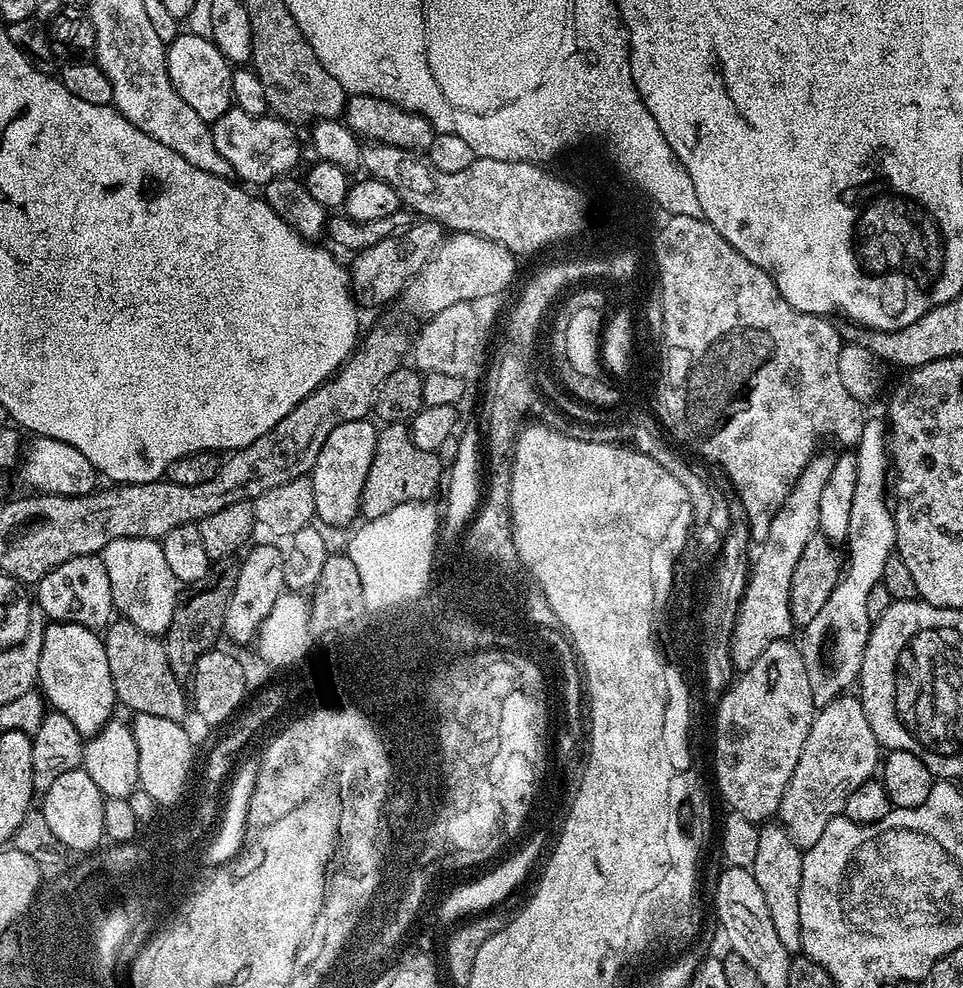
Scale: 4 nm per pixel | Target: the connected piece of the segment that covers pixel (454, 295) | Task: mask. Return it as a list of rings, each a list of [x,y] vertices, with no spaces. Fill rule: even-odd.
[[[457,232],[445,239],[430,262],[426,262],[426,266],[422,266],[422,270],[408,283],[402,293],[402,301],[419,318],[430,317],[438,310],[446,310],[446,306],[454,302],[484,302],[487,296],[496,296],[511,286],[512,279],[516,276],[516,260],[517,257],[504,244],[488,240],[485,236],[477,236],[475,232]]]

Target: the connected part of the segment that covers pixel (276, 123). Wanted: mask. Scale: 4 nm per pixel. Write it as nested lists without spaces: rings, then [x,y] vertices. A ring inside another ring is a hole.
[[[239,106],[229,108],[222,118],[211,125],[214,146],[218,154],[230,162],[233,173],[249,185],[263,186],[280,176],[289,175],[300,160],[300,144],[296,141],[297,129],[286,120],[271,114],[247,116]],[[244,179],[244,180],[243,180]],[[252,183],[252,184],[251,184]]]

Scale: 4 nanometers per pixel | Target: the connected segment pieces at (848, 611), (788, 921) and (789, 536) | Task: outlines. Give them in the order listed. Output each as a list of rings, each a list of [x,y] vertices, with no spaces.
[[[859,481],[854,490],[854,506],[850,506],[850,526],[848,527],[848,556],[846,552],[846,567],[843,569],[840,581],[834,586],[826,606],[810,623],[803,625],[804,641],[799,641],[798,647],[802,654],[802,662],[806,662],[806,674],[810,678],[810,690],[814,702],[818,706],[829,704],[837,696],[847,693],[848,688],[857,683],[862,670],[862,658],[866,650],[866,642],[870,631],[868,618],[868,599],[870,590],[885,579],[884,567],[888,559],[893,559],[896,547],[896,527],[892,521],[892,508],[886,503],[886,496],[876,496],[876,492],[868,492],[868,487]]]
[[[768,822],[760,828],[758,854],[754,854],[751,872],[762,895],[766,898],[771,921],[779,941],[791,954],[800,952],[802,942],[802,925],[798,919],[798,890],[802,886],[802,850],[790,838],[790,834],[779,822]]]
[[[818,454],[813,457],[806,470],[796,479],[788,496],[786,509],[780,510],[774,516],[769,533],[759,543],[758,552],[755,551],[730,640],[730,659],[735,671],[749,669],[771,642],[789,639],[793,635],[791,632],[794,621],[789,610],[790,582],[802,550],[819,531],[822,491],[829,481],[833,462],[831,455]]]

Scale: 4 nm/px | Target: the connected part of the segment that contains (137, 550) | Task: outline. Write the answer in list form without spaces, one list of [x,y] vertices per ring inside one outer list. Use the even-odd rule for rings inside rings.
[[[137,536],[118,538],[104,547],[102,559],[106,574],[110,574],[108,585],[112,591],[115,611],[123,619],[138,626],[138,630],[142,630],[145,636],[163,637],[174,617],[182,588],[166,562],[162,544]]]

